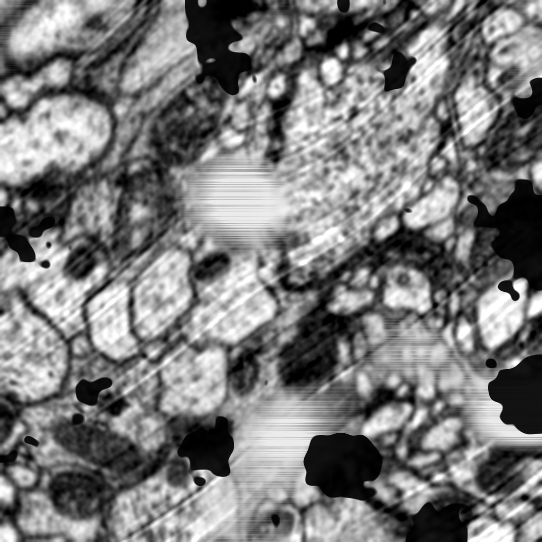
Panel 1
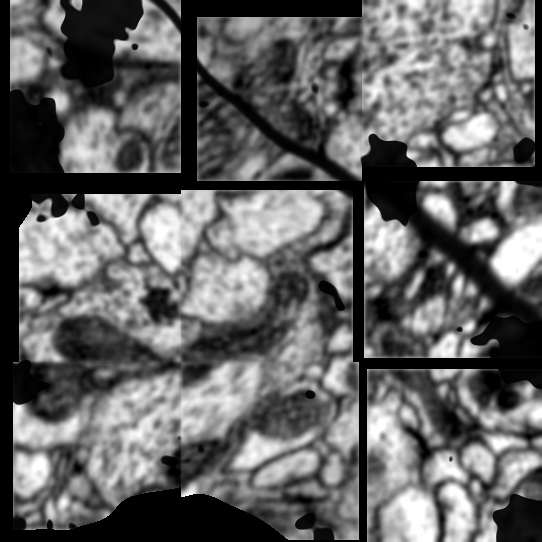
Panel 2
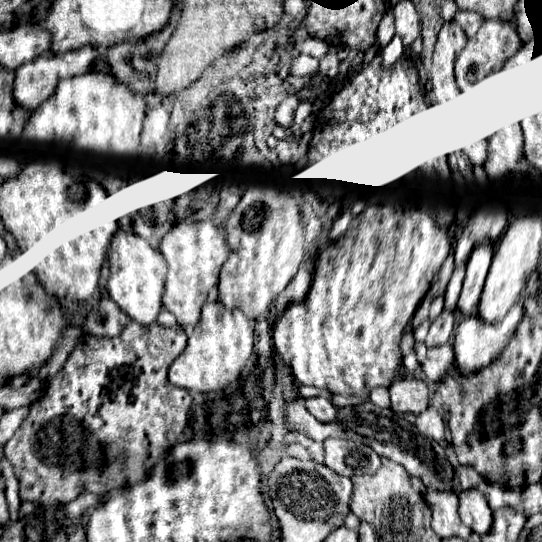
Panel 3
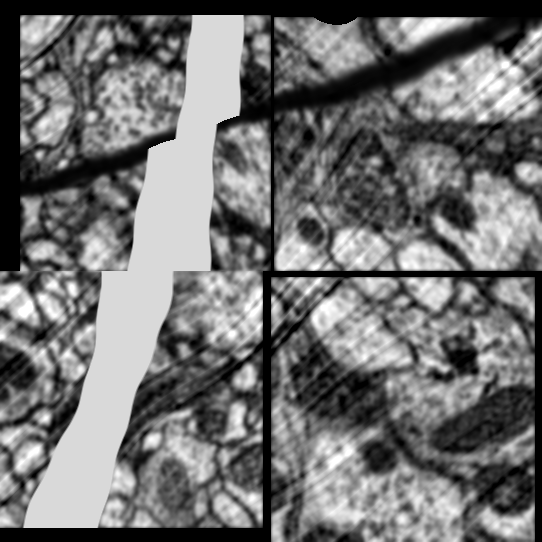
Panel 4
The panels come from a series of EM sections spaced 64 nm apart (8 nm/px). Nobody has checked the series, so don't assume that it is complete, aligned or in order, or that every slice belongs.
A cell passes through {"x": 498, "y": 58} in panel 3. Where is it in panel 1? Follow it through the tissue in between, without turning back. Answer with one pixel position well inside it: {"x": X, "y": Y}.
{"x": 510, "y": 59}

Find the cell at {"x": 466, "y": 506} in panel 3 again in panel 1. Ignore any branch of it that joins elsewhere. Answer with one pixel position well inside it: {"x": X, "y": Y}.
{"x": 496, "y": 540}

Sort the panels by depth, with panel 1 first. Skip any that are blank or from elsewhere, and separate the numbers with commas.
1, 2, 4, 3

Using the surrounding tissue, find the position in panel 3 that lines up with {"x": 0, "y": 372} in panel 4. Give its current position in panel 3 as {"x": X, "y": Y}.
{"x": 502, "y": 429}

